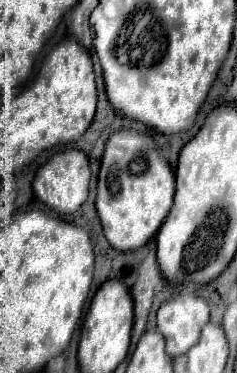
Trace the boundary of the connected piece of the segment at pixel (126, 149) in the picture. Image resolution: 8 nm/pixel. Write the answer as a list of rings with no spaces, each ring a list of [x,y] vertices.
[[[128,129],[114,133],[106,143],[96,195],[96,209],[110,245],[118,251],[134,251],[146,245],[172,207],[174,187],[174,173],[148,135]]]

